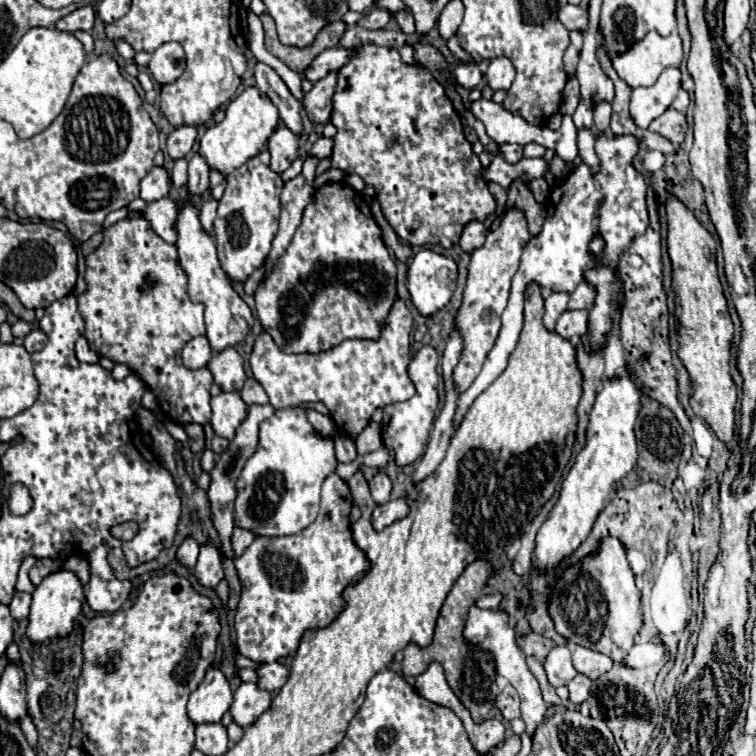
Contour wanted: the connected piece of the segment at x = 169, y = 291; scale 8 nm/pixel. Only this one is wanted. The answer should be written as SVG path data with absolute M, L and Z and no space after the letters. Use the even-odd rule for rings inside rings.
M144 216L124 218L112 224L110 228L102 230L102 244L86 256L86 272L84 280L88 284L88 292L76 296L78 312L86 322L86 340L90 348L114 364L126 364L144 384L148 390L156 394L156 402L166 418L174 424L208 424L210 422L210 386L214 382L210 370L188 370L182 366L180 352L184 344L196 336L206 332L204 328L204 306L194 304L186 294L186 276L178 264L176 246L164 242L156 232L150 228ZM146 282L152 282L150 290L142 290Z

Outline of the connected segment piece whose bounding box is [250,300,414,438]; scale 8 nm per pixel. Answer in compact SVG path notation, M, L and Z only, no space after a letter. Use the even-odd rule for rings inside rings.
M396 300L384 322L380 340L344 340L340 346L320 354L288 356L272 342L268 332L262 332L250 354L250 368L276 410L304 402L322 402L330 410L338 430L356 438L368 426L376 408L408 400L414 394L414 384L406 372L412 358L410 330L412 314L402 300Z

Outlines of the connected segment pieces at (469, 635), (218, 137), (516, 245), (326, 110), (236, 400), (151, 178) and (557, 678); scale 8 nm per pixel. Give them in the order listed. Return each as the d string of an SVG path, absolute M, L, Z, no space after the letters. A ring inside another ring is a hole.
M472 606L468 612L466 626L464 626L464 640L468 640L468 644L472 644L472 646L478 646L482 652L490 652L496 674L508 678L510 684L518 690L520 700L522 700L522 720L526 722L526 734L532 736L536 726L544 720L546 704L542 700L538 680L532 676L532 672L526 666L524 652L516 644L516 632L508 622L508 614L504 610L480 610L480 608Z
M246 88L238 98L234 98L228 104L226 118L204 132L204 136L200 138L198 154L206 160L210 170L228 176L232 170L240 168L246 160L256 156L260 148L266 146L276 124L278 124L278 108L258 88Z
M512 208L506 212L502 224L488 232L486 242L482 248L472 252L470 266L468 266L468 280L462 294L462 304L454 316L456 330L460 332L464 340L464 348L460 352L460 364L456 364L452 372L452 380L456 380L456 392L464 392L474 378L478 376L488 352L492 350L492 344L500 332L500 316L508 304L508 292L510 292L510 280L518 270L520 254L524 246L528 244L530 234L526 228L526 218L518 208Z
M328 74L326 78L314 82L312 90L304 94L302 106L312 122L326 124L330 120L334 90L336 90L336 74Z
M222 392L212 398L212 428L222 438L232 440L246 414L248 406L238 392Z
M154 166L140 184L140 198L144 198L146 202L154 202L168 196L168 192L170 192L168 172L164 170L164 166Z
M554 646L544 662L544 670L548 674L548 680L554 688L568 686L570 680L578 674L570 660L570 648L568 646Z

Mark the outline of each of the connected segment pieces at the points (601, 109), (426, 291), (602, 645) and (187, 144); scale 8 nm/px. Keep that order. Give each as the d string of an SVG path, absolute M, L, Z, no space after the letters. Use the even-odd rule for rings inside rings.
M596 102L592 104L592 112L594 112L594 126L598 130L606 130L608 124L610 124L610 104L608 102Z
M428 248L420 250L408 264L408 292L422 316L442 310L456 290L456 262Z
M618 538L602 540L596 556L584 558L556 580L550 616L554 618L556 632L568 642L602 652L614 662L624 662L624 656L634 646L634 636L642 628L642 610L640 590L628 566L624 544Z
M180 126L180 128L176 128L168 136L168 140L166 140L170 158L178 160L178 158L188 156L190 150L192 150L192 146L194 146L194 142L196 142L196 136L198 136L198 132L196 132L194 126Z

